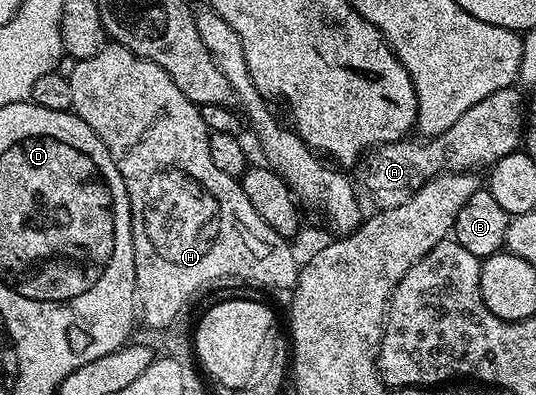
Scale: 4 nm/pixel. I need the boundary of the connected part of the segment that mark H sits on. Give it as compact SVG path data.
M106 44L99 52L89 58L81 58L71 63L72 71L67 71L66 77L70 80L70 92L74 96L72 110L86 124L90 124L93 132L100 137L102 144L110 152L118 172L122 172L122 180L126 184L126 192L130 196L130 208L132 209L132 243L134 244L134 276L136 277L136 300L139 313L142 315L142 322L157 332L163 331L180 311L188 306L187 302L203 288L207 282L212 282L215 278L249 278L252 282L257 282L260 286L277 286L285 292L291 291L296 285L298 273L298 261L296 254L292 251L293 243L289 239L278 236L258 212L254 212L254 204L246 200L246 192L242 192L239 181L226 172L220 171L214 164L214 159L210 157L210 133L208 126L202 120L200 107L191 102L186 96L182 96L182 88L170 80L170 76L158 64L130 52L119 44Z

